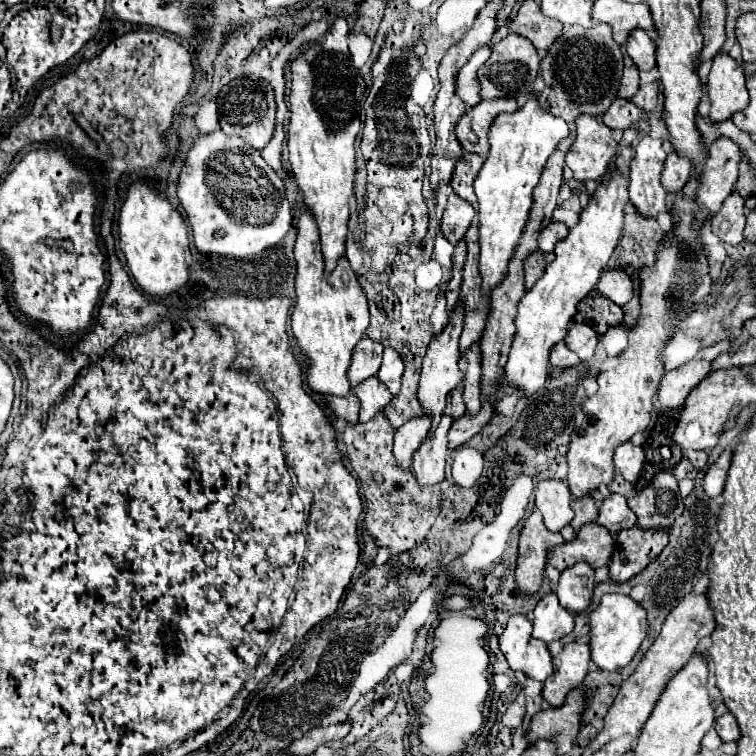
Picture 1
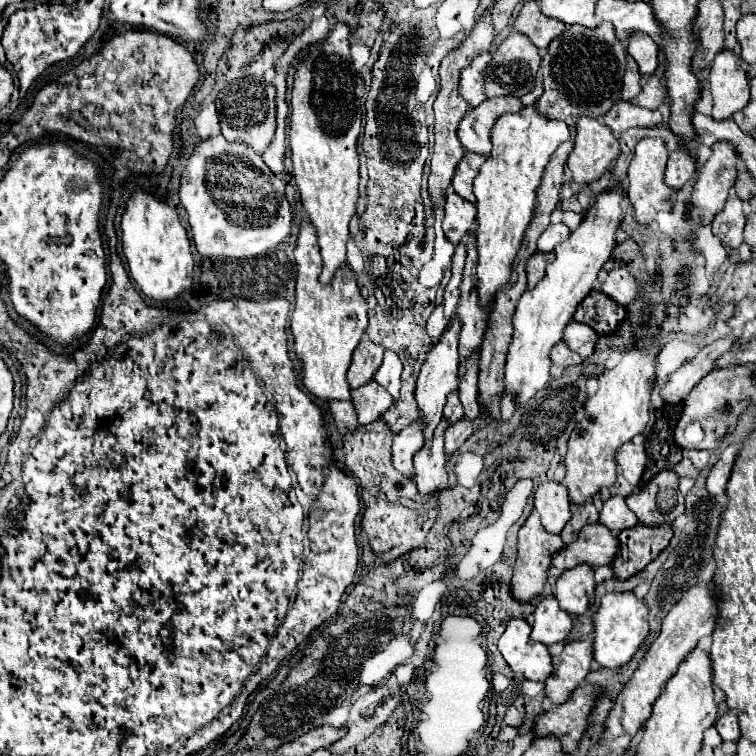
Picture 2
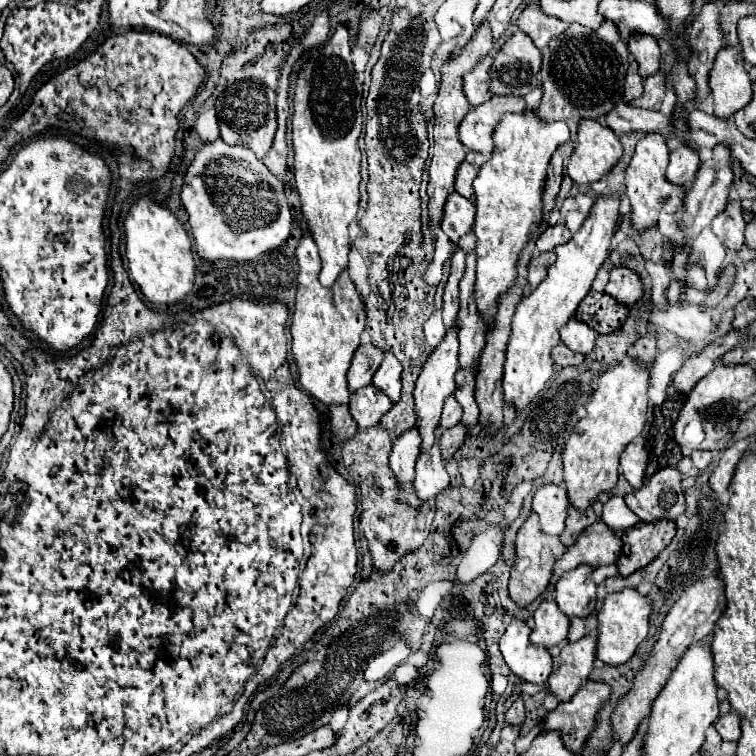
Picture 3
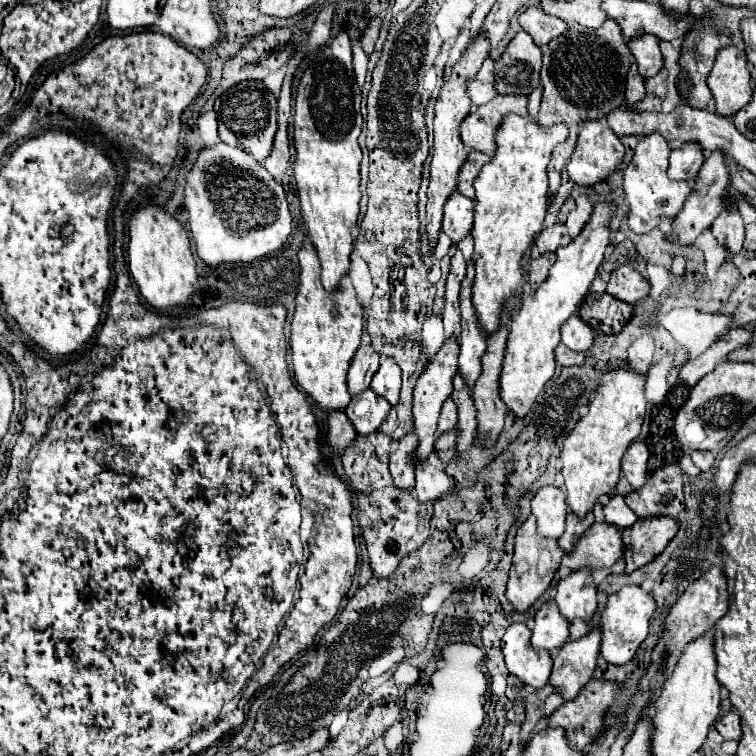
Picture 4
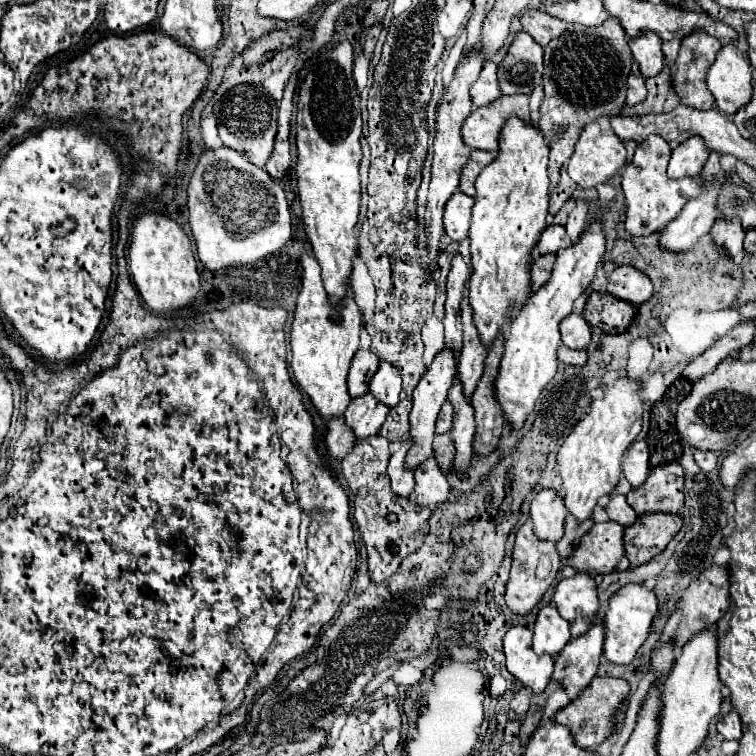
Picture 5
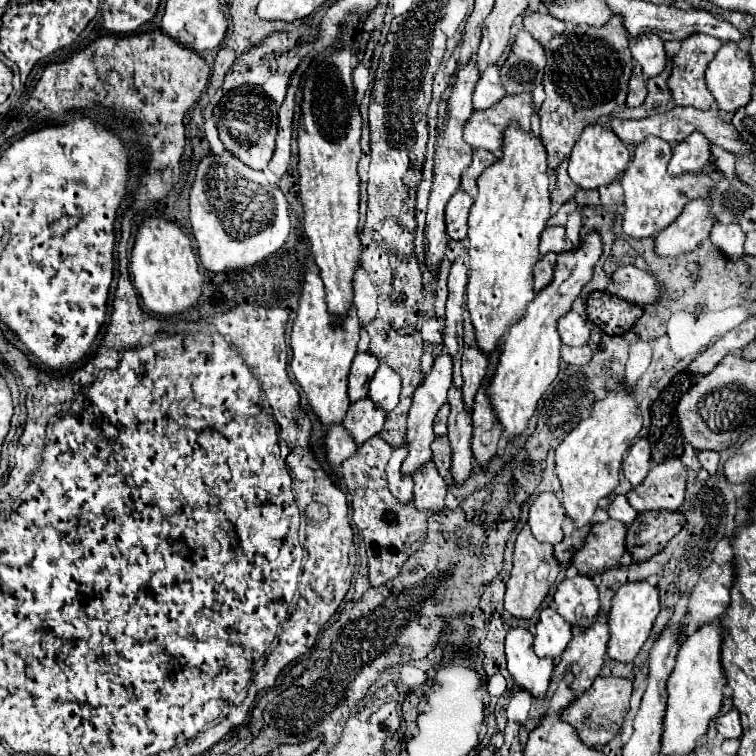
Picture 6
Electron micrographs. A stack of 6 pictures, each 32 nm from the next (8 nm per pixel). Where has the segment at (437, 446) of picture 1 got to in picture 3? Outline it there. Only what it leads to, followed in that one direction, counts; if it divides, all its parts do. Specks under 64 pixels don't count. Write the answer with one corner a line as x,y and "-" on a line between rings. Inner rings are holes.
434,440
434,446
428,452
420,452
416,458
416,494
422,500
436,498
442,490
450,486
448,472
444,470
444,458
440,456
440,440

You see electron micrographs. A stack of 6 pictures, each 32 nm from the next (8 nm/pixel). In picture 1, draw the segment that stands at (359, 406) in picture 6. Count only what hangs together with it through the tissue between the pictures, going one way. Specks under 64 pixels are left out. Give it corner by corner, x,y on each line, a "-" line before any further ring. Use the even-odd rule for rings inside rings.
370,376
368,380
364,380
364,384
354,388
354,394
360,398
360,420
368,422
372,416
376,416
380,410
384,410
384,406
390,404
392,394
388,392
388,388
384,388
384,384
380,384
380,380
376,380
376,376

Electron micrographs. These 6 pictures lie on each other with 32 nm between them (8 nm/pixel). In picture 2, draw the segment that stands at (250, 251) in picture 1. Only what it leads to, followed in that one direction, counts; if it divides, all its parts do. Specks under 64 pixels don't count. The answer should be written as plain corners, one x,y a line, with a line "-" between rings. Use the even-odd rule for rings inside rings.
222,134
196,142
188,158
188,166
180,176
178,198
184,210
188,212
188,222
192,228
196,250
208,258
258,256
278,246
288,236
292,226
292,212
284,196
284,182
274,176
274,172
264,164
264,160
258,154
248,154
248,146
244,142
228,142

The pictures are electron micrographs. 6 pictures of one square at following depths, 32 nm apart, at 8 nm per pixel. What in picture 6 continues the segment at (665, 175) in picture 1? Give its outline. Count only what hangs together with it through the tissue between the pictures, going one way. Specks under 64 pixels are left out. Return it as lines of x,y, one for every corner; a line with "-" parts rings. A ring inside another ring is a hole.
694,132
680,144
676,144
672,160
668,164
668,174
670,176
680,176
684,172
700,172
710,158
710,144
708,140
700,134

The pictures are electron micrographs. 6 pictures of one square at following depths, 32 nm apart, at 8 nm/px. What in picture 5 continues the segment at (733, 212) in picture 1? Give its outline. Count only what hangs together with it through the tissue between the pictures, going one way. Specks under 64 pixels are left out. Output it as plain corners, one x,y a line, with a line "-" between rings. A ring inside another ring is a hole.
720,216
714,226
712,226
712,238
718,246
722,246
730,256
740,256
742,250
742,242
744,242
744,228
740,224
740,220
736,218
724,218

